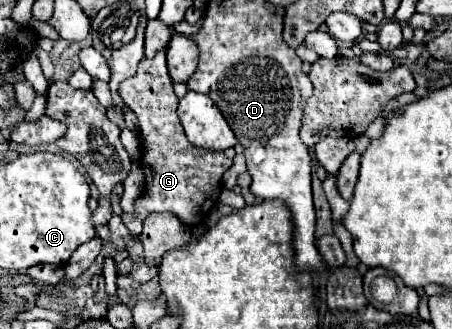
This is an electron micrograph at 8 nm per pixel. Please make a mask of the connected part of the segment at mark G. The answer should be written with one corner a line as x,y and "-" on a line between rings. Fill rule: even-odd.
165,50
157,54
153,60
143,58
139,62
137,74
121,82
119,90
123,102
137,114
141,124
141,142
143,142
143,172
145,172
145,190
135,200
137,216
123,214
125,226
133,236
141,234
141,224
151,212
171,212
185,226
197,226
209,210
216,206
217,196
221,190
221,176
231,168
233,160
229,160
223,152
209,152
205,148
193,146
181,126
177,116
177,96
173,92
173,82
167,74

